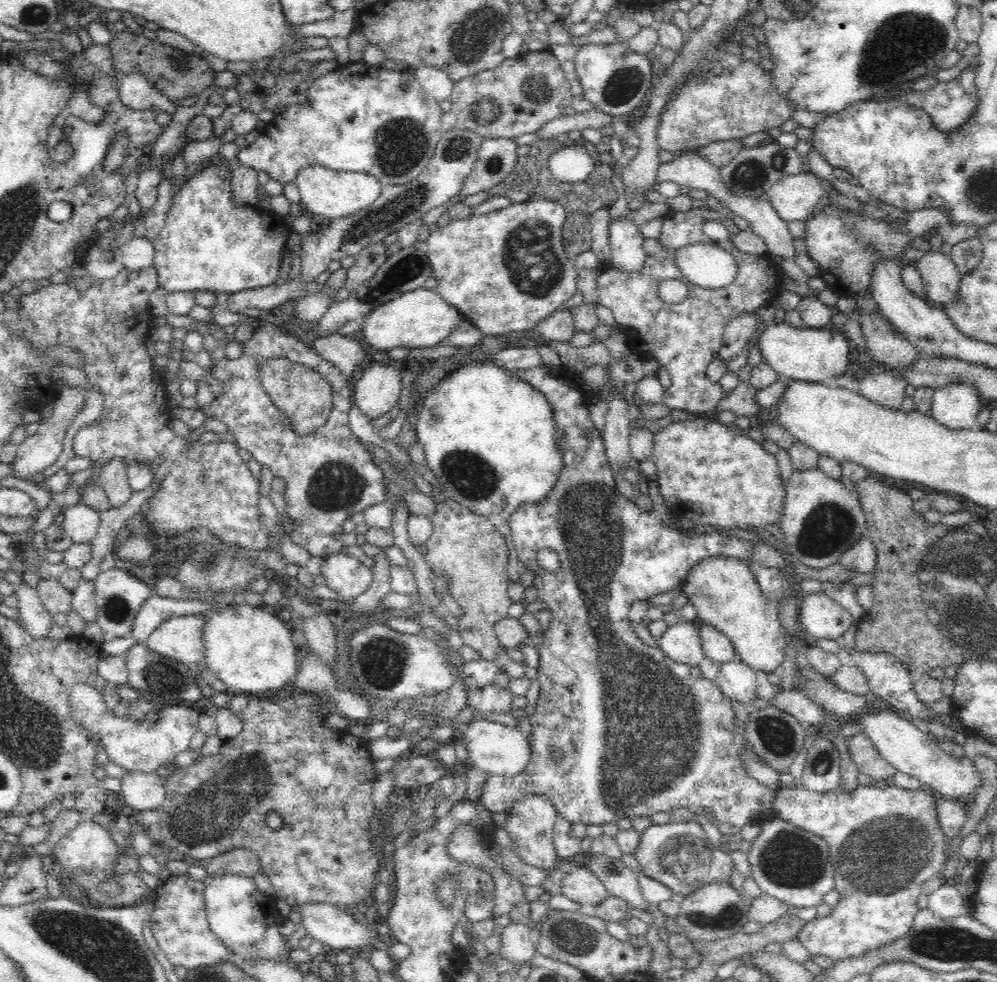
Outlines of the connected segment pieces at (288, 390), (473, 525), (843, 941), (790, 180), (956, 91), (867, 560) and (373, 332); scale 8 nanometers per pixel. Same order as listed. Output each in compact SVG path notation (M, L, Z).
M284 357L265 360L259 368L261 385L272 403L290 419L292 431L307 435L320 428L332 410L332 385L320 373Z
M446 499L442 504L439 504L436 507L436 515L430 519L431 524L433 527L432 535L430 536L430 539L428 540L428 543L426 544L426 550L428 553L426 556L424 556L425 562L428 564L428 567L431 569L431 572L435 576L443 576L444 580L446 580L447 588L449 588L449 592L454 598L454 600L460 605L460 608L464 611L464 615L462 618L458 618L456 625L457 630L459 634L462 637L462 640L464 641L464 645L473 648L476 652L481 654L482 659L494 661L494 658L498 656L498 653L501 652L501 645L499 642L499 639L497 638L495 627L498 622L501 622L501 620L504 620L504 618L508 618L508 610L510 610L510 606L512 606L512 599L508 597L508 585L511 584L511 581L509 580L509 577L507 576L507 544L505 543L505 539L498 533L498 530L484 517L482 516L476 516L474 515L466 506L463 506L462 504L459 504L458 502L455 502L451 499Z
M786 781L775 791L771 812L783 821L824 837L830 858L835 862L834 891L838 891L840 900L830 915L808 921L798 936L810 956L824 956L833 961L860 958L868 950L902 940L910 932L914 916L920 910L916 904L922 884L938 876L948 859L949 840L938 823L937 800L936 794L925 787L906 790L894 784L887 788L860 786L851 793L845 792L840 784L830 792L810 792L800 783Z
M812 173L786 175L774 183L766 197L780 218L786 222L804 221L816 209L828 186Z
M974 61L964 68L956 79L936 84L931 90L925 92L910 92L904 98L910 106L922 109L930 115L934 127L944 132L958 130L973 115L978 104L978 89L976 89L976 76L978 62Z
M867 534L856 540L852 547L842 554L840 565L855 574L872 573L877 564L877 551L874 542Z
M422 287L406 292L399 298L364 314L364 318L358 320L362 323L363 339L360 343L386 351L391 348L398 348L398 346L408 349L432 348L432 346L447 343L448 336L465 319L467 318L464 314L458 311L456 307L447 304L446 300L435 289L426 290L425 287Z

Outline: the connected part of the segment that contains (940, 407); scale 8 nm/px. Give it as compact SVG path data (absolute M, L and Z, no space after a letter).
M959 382L935 389L930 417L952 430L978 427L980 393L973 384Z

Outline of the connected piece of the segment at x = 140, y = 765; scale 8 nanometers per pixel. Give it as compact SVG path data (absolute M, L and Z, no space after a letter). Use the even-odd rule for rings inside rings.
M74 684L70 690L72 717L90 729L90 734L98 739L98 746L107 752L108 760L124 767L129 772L156 772L159 766L168 764L178 754L190 749L194 732L198 729L200 714L188 707L166 707L160 710L159 719L151 723L147 717L142 722L130 718L114 716L102 695L89 684Z

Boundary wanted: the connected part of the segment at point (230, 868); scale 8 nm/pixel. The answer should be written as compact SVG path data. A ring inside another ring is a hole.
M234 848L218 854L209 860L205 869L207 876L218 876L222 872L253 876L261 870L258 857L247 848Z

